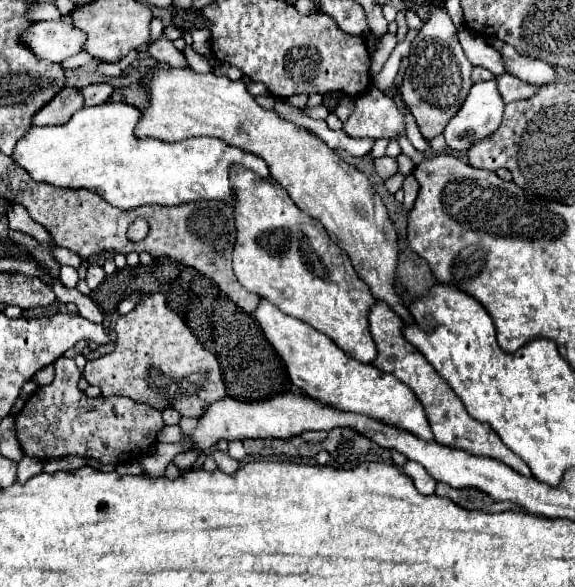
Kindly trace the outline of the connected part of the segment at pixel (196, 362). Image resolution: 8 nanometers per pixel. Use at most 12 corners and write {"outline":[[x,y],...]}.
{"outline":[[162,293],[120,315],[82,377],[198,417],[226,395],[216,357]]}

